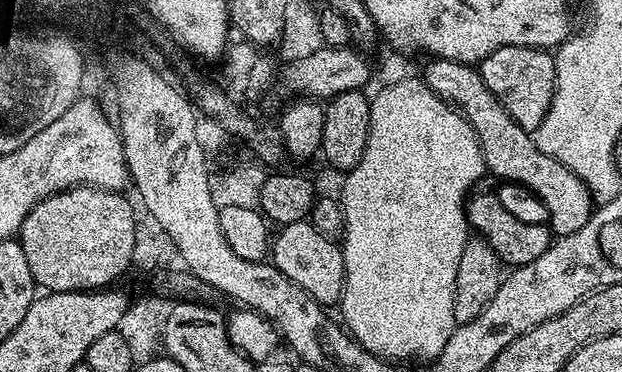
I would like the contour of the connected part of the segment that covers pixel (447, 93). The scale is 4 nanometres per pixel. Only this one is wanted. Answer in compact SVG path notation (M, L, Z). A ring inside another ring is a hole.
M437 57L431 58L429 62L424 81L441 99L462 112L468 125L476 133L487 172L491 176L499 175L510 183L519 183L520 186L535 191L550 214L548 226L555 236L576 233L576 229L580 229L580 225L584 225L584 221L588 221L592 214L592 196L584 181L580 181L580 177L576 177L572 169L556 161L556 157L540 153L533 134L524 130L508 113L508 109L504 109L492 89L488 89L488 85L482 80L482 72L477 66Z

